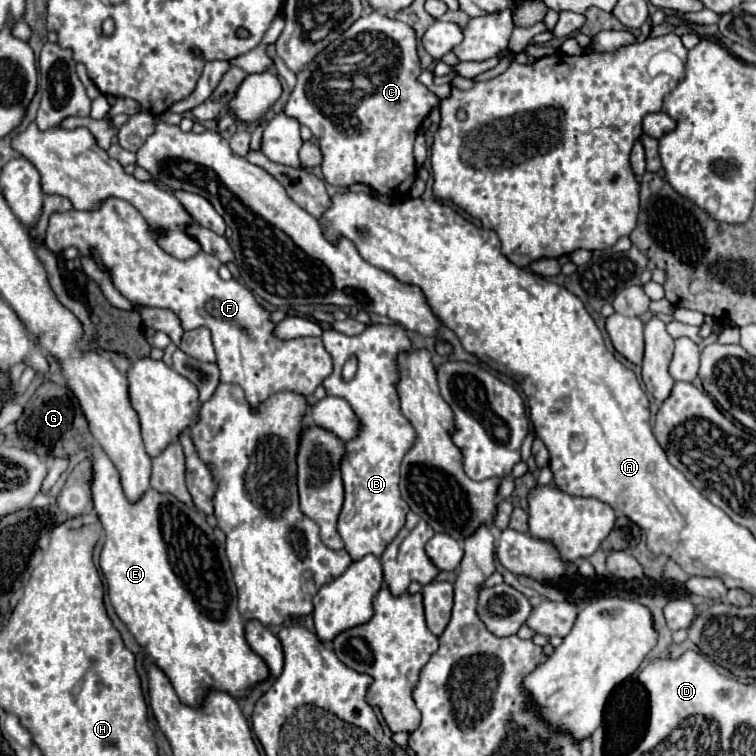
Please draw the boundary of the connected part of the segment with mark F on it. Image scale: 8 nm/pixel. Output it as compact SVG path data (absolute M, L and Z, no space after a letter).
M116 197L106 199L98 211L66 211L66 213L54 213L50 217L50 225L46 231L46 247L54 253L62 253L70 245L80 249L80 255L98 253L102 263L108 271L112 271L112 283L114 287L132 303L144 305L144 307L164 307L172 309L180 321L182 327L188 329L188 325L204 325L212 333L212 343L216 349L216 363L220 367L220 381L224 383L238 383L250 407L256 411L262 401L266 401L272 393L292 391L300 393L302 397L310 399L314 395L314 389L330 375L332 371L332 359L328 351L324 349L324 343L320 337L296 337L296 339L280 339L276 337L276 323L270 321L270 311L266 311L254 297L254 293L244 287L242 283L230 279L224 281L218 277L220 261L212 255L198 253L192 259L180 261L168 253L164 253L154 239L154 233L148 229L148 223L144 217L128 203Z

